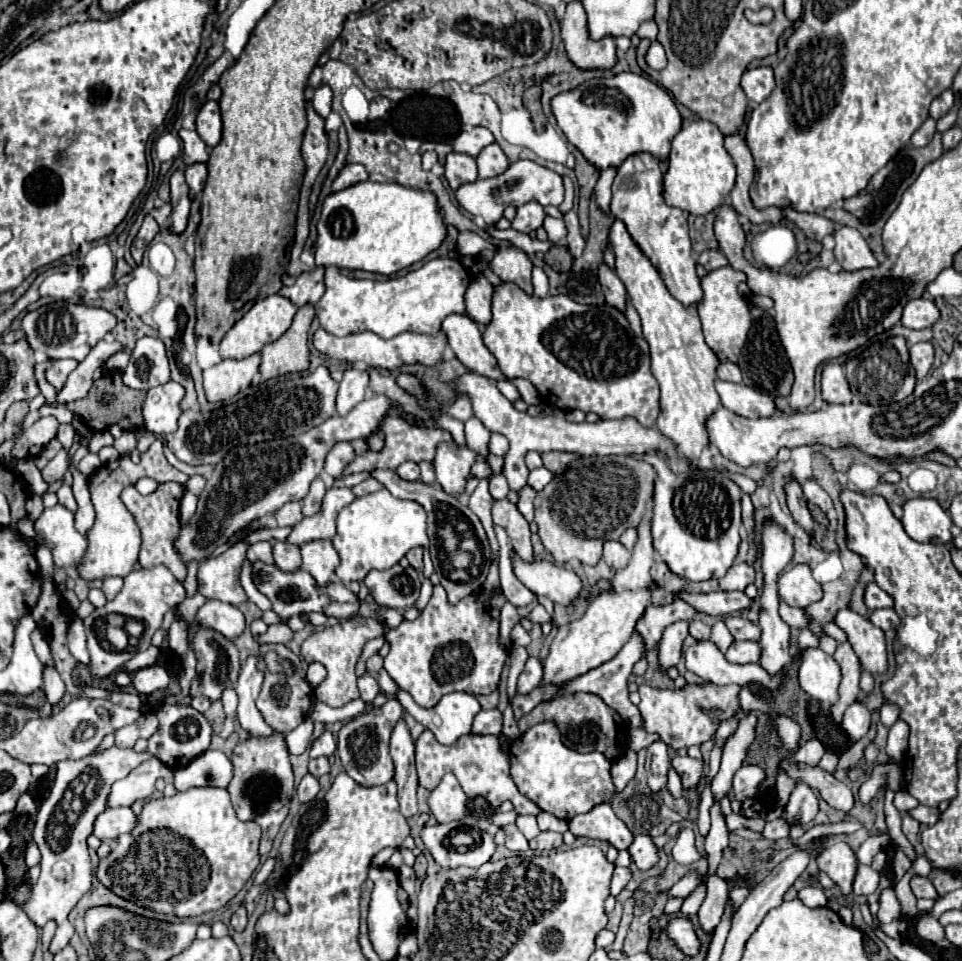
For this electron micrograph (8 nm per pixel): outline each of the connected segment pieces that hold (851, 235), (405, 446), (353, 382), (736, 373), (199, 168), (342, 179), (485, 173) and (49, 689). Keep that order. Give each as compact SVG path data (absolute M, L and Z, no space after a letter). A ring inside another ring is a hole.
M840 226L834 232L834 254L838 264L844 270L860 270L860 268L872 268L878 266L878 260L874 258L872 250L868 248L866 240L862 238L862 234L854 228L848 226Z
M386 416L382 420L382 426L380 430L384 432L386 440L384 440L384 448L380 452L372 452L368 450L366 454L360 454L356 456L342 472L342 476L348 476L348 474L356 474L356 472L372 472L372 470L396 470L402 462L406 460L412 460L412 462L422 462L422 460L428 460L432 462L434 458L434 450L436 450L436 444L438 442L450 442L452 436L450 432L446 430L434 430L434 428L420 428L420 426L414 426L414 424L408 424L404 418L400 416Z
M348 368L344 372L344 378L340 380L340 390L336 398L336 412L340 416L348 414L356 404L360 404L366 398L370 376L364 368Z
M720 362L718 378L720 378L720 380L726 380L726 382L736 382L736 384L742 382L740 368L738 368L736 364L732 364L732 362Z
M194 162L194 166L186 168L186 182L190 186L190 196L196 196L206 182L206 164L204 162Z
M346 164L340 174L336 176L336 180L332 182L332 190L338 192L338 190L344 190L356 182L364 182L368 180L368 172L362 164Z
M492 142L490 146L486 146L486 150L482 150L482 154L478 154L476 164L478 164L478 176L490 178L490 176L504 172L510 162L506 154L502 152L502 148L496 142Z
M54 664L44 666L44 692L50 704L56 704L62 696L64 696L64 682L58 674L58 670L54 668Z

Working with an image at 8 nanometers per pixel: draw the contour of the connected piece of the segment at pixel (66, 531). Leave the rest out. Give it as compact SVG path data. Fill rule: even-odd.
M56 504L54 508L46 508L38 520L34 520L34 544L48 546L54 556L54 564L68 568L78 566L86 552L86 536L82 536L74 528L74 514Z

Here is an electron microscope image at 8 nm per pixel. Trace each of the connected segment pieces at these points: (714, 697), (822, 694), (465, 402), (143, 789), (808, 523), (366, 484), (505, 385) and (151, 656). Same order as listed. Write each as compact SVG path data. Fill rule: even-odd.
M710 682L704 684L686 684L680 690L660 690L650 688L646 684L640 684L640 704L638 710L644 720L644 730L654 732L660 736L660 740L674 750L690 748L690 746L702 746L704 742L712 740L718 726L736 716L740 712L740 690L742 686L716 686ZM708 710L716 710L716 716L706 714Z
M806 648L800 660L800 688L822 704L834 704L840 684L840 668L834 658L820 648Z
M466 394L460 396L460 398L456 398L456 400L452 402L448 414L450 414L452 418L462 420L462 422L466 422L468 418L472 418L472 416L474 416L474 410L472 410L472 406L470 406L470 398L466 398Z
M150 758L142 762L138 768L134 768L126 778L114 782L112 792L108 796L108 806L132 806L136 800L144 800L154 792L154 782L158 778L164 778L166 782L172 782L174 770L168 766L162 766L158 758Z
M788 480L784 484L784 492L786 492L786 504L790 508L790 514L792 518L808 532L812 534L812 528L814 528L814 520L806 508L806 500L804 500L804 494L802 494L802 488L796 480Z
M370 478L370 480L364 480L364 482L360 482L358 486L354 486L352 492L354 492L356 496L368 496L368 494L378 492L378 490L382 490L382 488L384 488L384 486L382 486L378 480Z
M498 380L496 386L498 386L498 390L500 390L508 400L518 400L518 398L520 398L520 394L518 394L518 390L516 390L516 386L514 386L512 382L508 382L508 380Z
M150 646L148 650L138 652L132 660L128 660L128 662L126 662L126 666L124 666L124 670L126 670L126 672L136 672L136 670L140 670L140 668L154 666L154 664L156 664L158 654L160 654L160 650L158 650L156 646Z

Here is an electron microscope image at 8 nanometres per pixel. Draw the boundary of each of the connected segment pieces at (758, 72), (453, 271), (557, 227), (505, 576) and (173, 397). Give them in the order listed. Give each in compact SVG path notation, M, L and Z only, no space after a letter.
M772 66L750 68L742 76L742 90L746 92L748 100L752 100L756 104L764 102L770 96L770 92L774 90L774 86L776 86L776 80L774 80Z
M436 258L406 276L388 280L356 280L342 276L336 266L324 272L326 292L316 304L320 326L336 336L354 332L376 332L382 338L392 338L400 332L438 334L440 324L448 314L464 312L464 292L472 274L454 258Z
M550 216L544 218L544 230L548 232L548 240L550 240L552 244L558 244L558 242L566 236L564 220L556 220L556 218L550 218Z
M494 526L496 530L496 538L500 542L500 588L502 588L502 594L506 596L506 600L514 606L528 606L534 598L534 594L514 576L512 572L512 564L510 564L510 538L506 534L506 530L502 530L500 526Z
M172 380L162 386L150 388L146 392L146 400L142 406L144 428L148 432L154 432L156 436L174 432L178 416L180 416L178 404L182 396L184 396L184 388Z

